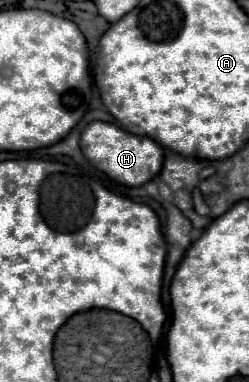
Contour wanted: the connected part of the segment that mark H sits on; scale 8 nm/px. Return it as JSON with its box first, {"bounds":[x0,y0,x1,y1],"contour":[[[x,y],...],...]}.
{"bounds":[81,121,163,187],"contour":[[[91,121],[81,133],[81,139],[83,139],[83,155],[89,159],[89,163],[99,171],[107,173],[117,183],[129,187],[139,187],[151,181],[153,177],[157,177],[163,165],[163,149],[153,139],[131,135],[113,123]]]}

